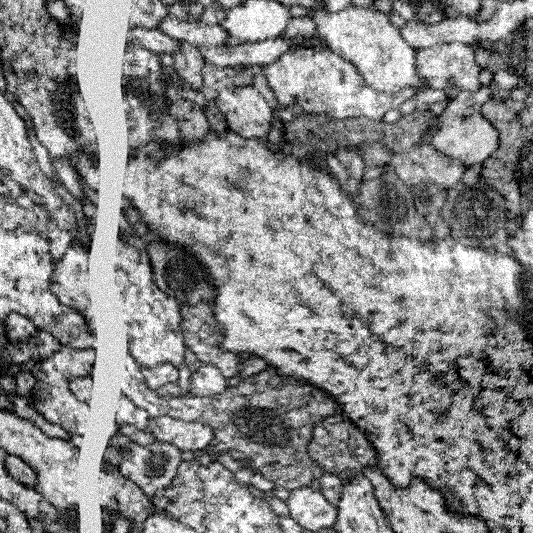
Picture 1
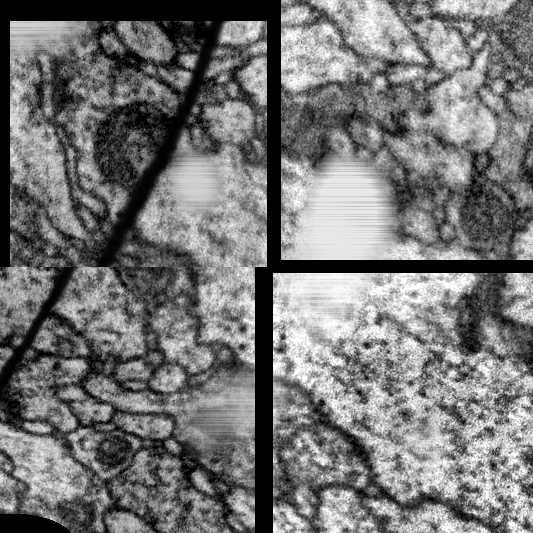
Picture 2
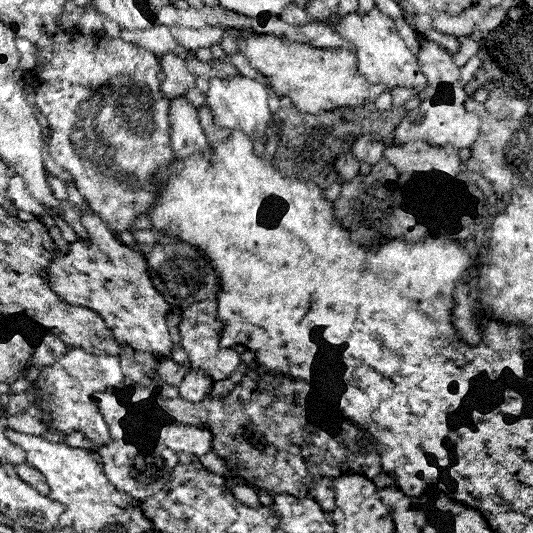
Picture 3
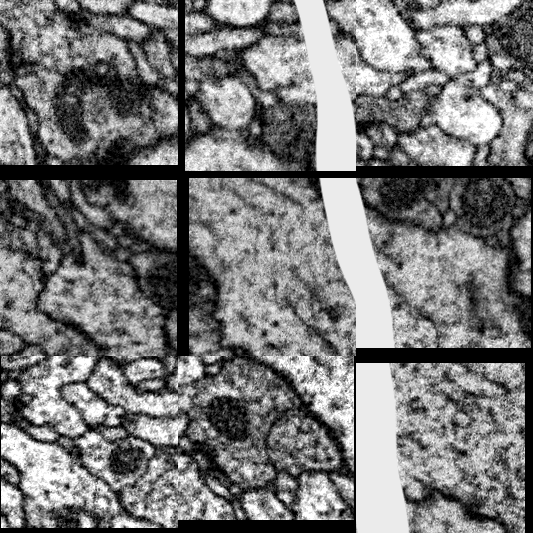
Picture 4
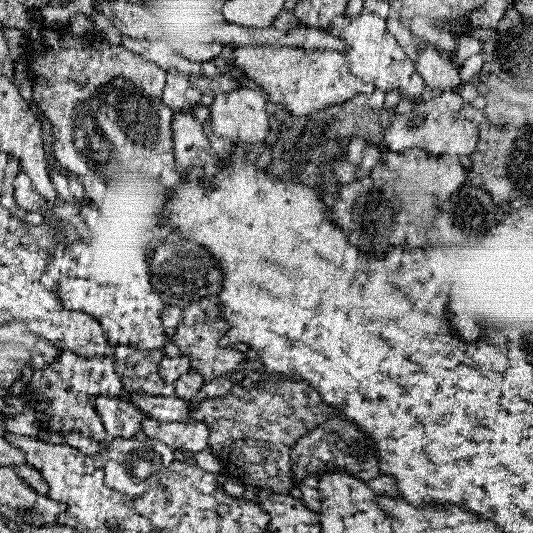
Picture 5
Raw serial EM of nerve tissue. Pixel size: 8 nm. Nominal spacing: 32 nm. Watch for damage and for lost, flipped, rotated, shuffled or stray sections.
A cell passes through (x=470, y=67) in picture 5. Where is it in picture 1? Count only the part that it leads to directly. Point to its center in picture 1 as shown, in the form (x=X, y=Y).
(x=463, y=135)

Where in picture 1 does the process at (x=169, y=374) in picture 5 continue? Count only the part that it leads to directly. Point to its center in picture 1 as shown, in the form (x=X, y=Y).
(x=153, y=378)

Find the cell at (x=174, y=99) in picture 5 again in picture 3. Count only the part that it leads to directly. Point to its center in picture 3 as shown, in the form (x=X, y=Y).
(x=177, y=79)

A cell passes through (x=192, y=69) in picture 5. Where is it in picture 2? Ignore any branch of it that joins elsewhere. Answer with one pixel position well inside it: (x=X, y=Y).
(x=177, y=77)

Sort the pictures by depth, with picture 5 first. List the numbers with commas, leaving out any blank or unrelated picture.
5, 3, 2, 4, 1

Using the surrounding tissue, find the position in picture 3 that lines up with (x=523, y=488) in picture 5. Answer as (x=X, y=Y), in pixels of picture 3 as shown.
(x=509, y=479)

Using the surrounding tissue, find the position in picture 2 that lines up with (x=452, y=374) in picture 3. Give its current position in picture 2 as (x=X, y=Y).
(x=456, y=380)

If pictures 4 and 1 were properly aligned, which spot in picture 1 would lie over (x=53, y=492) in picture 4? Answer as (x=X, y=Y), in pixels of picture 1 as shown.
(x=72, y=494)

